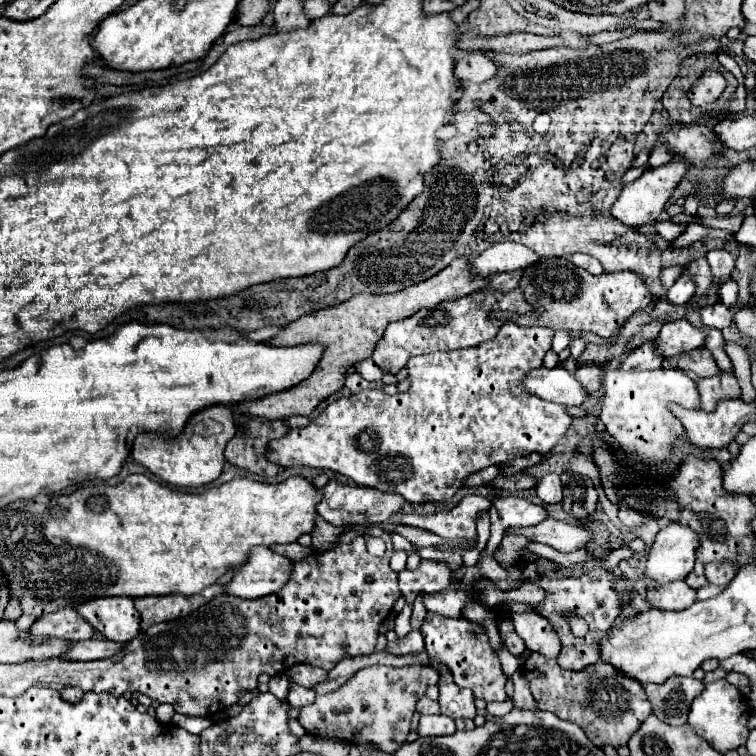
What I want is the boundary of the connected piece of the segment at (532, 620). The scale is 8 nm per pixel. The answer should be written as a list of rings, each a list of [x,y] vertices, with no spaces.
[[[524,612],[512,616],[514,628],[518,636],[526,642],[526,648],[532,652],[540,652],[548,658],[556,658],[560,652],[560,638],[554,634],[552,626],[546,618],[536,612]]]

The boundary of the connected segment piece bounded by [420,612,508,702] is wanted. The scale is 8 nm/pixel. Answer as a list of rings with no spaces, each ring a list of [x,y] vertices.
[[[428,612],[420,630],[422,630],[424,642],[426,642],[426,652],[430,656],[430,662],[434,660],[434,662],[446,664],[454,676],[454,682],[460,688],[470,688],[476,698],[482,698],[486,702],[506,700],[504,684],[508,678],[502,672],[502,666],[486,638],[482,624],[470,622],[466,618],[454,620],[454,618],[444,618],[444,616]]]

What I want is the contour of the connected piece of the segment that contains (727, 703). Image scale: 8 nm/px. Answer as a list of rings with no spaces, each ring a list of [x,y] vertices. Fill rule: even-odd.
[[[716,680],[712,684],[706,684],[704,692],[700,696],[696,696],[696,700],[692,702],[692,708],[688,714],[688,724],[714,750],[724,754],[724,752],[734,750],[746,742],[748,718],[750,718],[750,706],[748,706],[748,700],[738,692],[738,688],[728,684],[726,680]]]

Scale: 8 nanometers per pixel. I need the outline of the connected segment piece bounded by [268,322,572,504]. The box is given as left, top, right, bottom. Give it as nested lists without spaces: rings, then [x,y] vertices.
[[[504,322],[500,332],[498,332],[498,336],[494,340],[478,344],[476,348],[462,348],[462,350],[456,350],[456,352],[434,352],[434,354],[414,356],[410,358],[406,366],[409,377],[412,378],[412,386],[404,394],[390,396],[384,390],[366,390],[366,392],[360,392],[360,394],[352,394],[348,398],[338,398],[338,400],[330,402],[324,408],[324,412],[318,414],[318,420],[312,420],[306,428],[290,430],[286,436],[276,438],[276,446],[272,446],[268,450],[268,460],[278,464],[278,466],[284,466],[284,468],[288,468],[288,466],[310,466],[310,468],[332,470],[336,474],[342,474],[342,476],[350,478],[358,486],[368,486],[368,488],[376,488],[376,490],[382,490],[382,492],[396,492],[396,494],[404,496],[404,500],[410,502],[410,504],[446,502],[446,500],[450,500],[458,492],[458,488],[462,488],[462,480],[468,474],[472,474],[472,472],[476,472],[480,468],[486,468],[486,466],[492,466],[492,464],[500,466],[500,464],[506,464],[510,458],[530,456],[532,452],[538,452],[540,456],[548,454],[560,442],[560,438],[564,436],[564,432],[572,424],[572,416],[568,412],[568,406],[540,400],[540,398],[528,394],[520,386],[520,378],[528,370],[542,366],[542,358],[544,358],[544,354],[552,346],[552,336],[554,336],[554,330],[550,330],[550,328],[542,328],[542,326],[526,328],[526,326],[516,326],[514,322]]]

